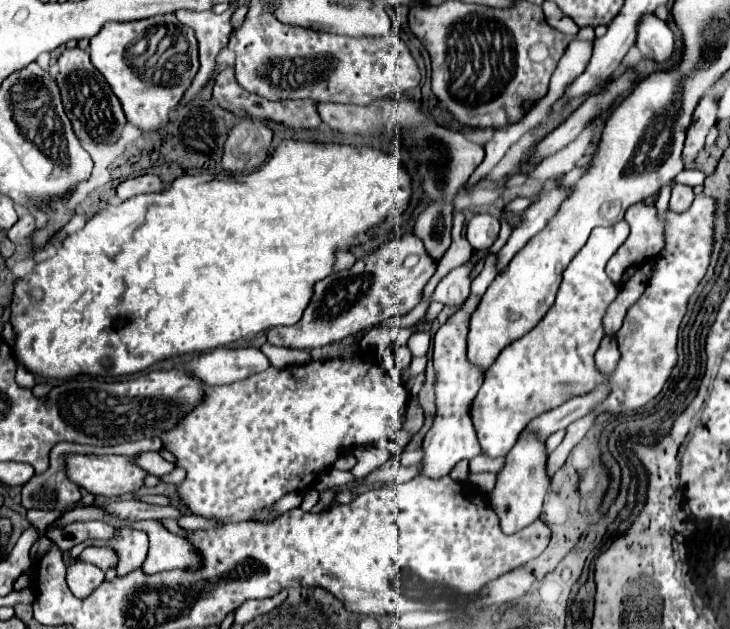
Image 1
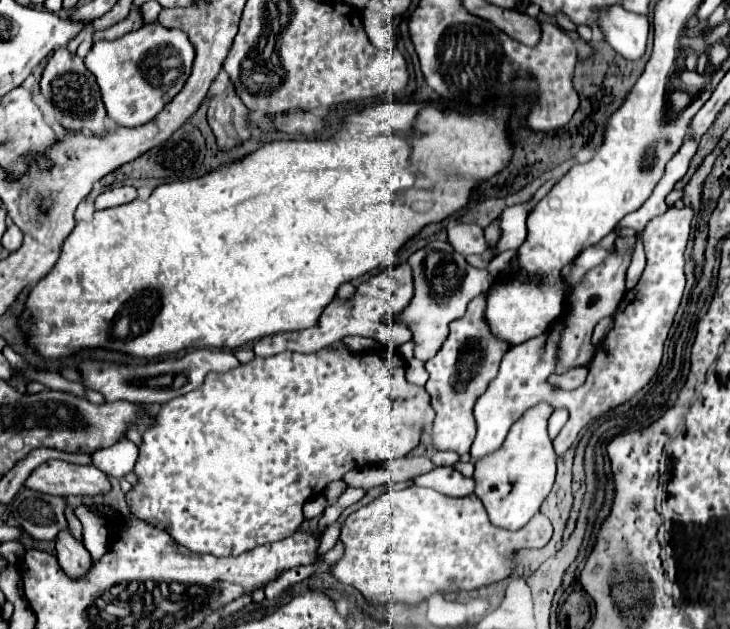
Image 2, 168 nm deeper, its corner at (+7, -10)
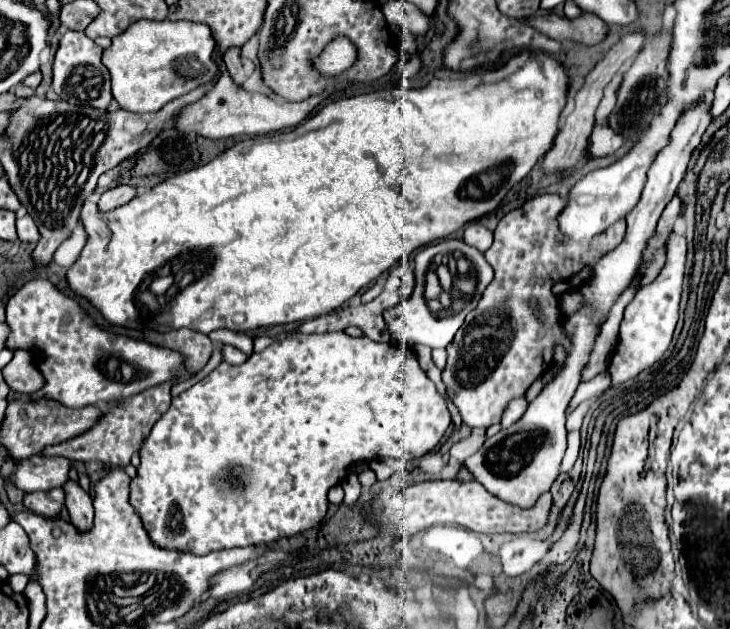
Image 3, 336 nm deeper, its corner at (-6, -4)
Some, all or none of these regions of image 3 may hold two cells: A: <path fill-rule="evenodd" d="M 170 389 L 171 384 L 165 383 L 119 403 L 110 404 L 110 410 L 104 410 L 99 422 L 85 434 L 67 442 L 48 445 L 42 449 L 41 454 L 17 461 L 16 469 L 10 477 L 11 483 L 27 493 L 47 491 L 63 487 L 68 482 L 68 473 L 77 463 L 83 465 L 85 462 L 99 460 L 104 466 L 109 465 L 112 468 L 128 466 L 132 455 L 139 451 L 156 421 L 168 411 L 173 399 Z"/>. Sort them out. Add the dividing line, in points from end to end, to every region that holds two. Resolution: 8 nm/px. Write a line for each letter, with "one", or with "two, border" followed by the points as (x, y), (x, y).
A: two, border (40, 455), (63, 455), (70, 457), (76, 463)

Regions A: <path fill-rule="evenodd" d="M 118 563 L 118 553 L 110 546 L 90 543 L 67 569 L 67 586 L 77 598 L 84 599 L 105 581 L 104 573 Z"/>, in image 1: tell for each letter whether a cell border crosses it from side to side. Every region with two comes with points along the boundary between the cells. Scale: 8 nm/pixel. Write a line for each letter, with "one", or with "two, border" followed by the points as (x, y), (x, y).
A: two, border (76, 560), (95, 564), (104, 572)

